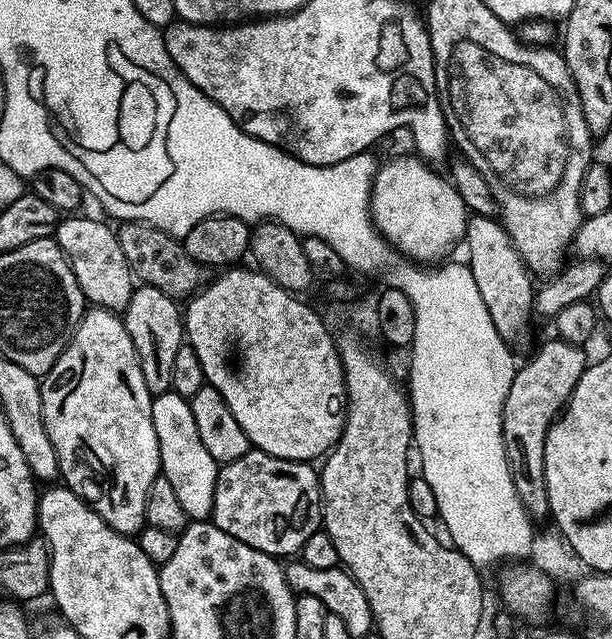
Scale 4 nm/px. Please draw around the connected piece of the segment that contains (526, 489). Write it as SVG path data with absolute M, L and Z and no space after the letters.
M550 338L540 346L535 357L527 365L520 367L513 378L513 386L509 386L509 394L505 397L503 411L503 441L505 454L513 474L513 486L517 486L517 494L525 506L525 510L532 518L546 517L547 491L545 490L545 438L549 434L551 425L567 407L567 400L573 394L581 374L587 369L589 357L584 349L577 344L570 344L558 338Z

